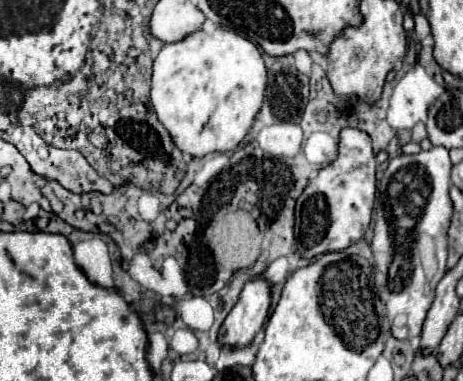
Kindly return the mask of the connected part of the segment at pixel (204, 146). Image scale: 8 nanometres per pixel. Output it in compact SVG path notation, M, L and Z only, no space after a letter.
M225 28L213 32L197 30L175 44L165 44L153 62L150 101L161 124L169 130L175 146L181 152L203 158L211 152L227 152L237 148L251 128L255 114L263 106L267 88L267 69L259 46L241 34Z

